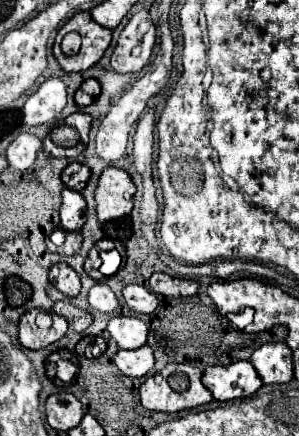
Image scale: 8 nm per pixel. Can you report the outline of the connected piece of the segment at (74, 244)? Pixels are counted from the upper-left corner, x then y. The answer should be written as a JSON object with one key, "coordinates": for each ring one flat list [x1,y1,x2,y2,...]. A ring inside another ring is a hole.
{"coordinates":[[66,232,66,240,62,246,54,246,50,240,46,240,46,246,50,252,56,252,56,254,62,254,62,256,72,256,78,252,82,244,82,236,80,232]]}

